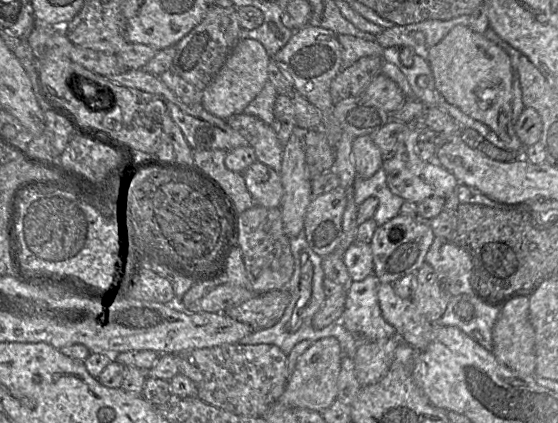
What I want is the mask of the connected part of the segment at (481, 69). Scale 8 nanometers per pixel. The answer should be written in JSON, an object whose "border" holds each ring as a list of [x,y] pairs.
{"border":[[[456,25],[438,44],[429,49],[427,62],[433,75],[435,89],[449,104],[485,124],[509,146],[509,150],[522,153],[524,147],[515,132],[512,117],[511,60],[501,47],[489,41],[484,34],[474,32],[464,25]]]}

